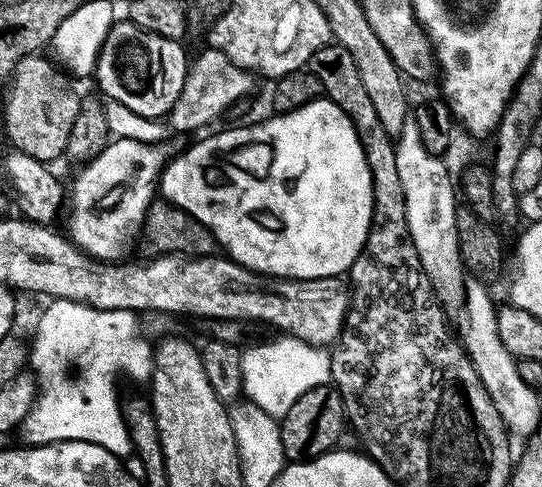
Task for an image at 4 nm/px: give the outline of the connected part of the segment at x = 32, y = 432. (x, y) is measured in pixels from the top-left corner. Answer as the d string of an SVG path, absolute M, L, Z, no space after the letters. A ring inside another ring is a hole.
M53 298L46 304L48 305L36 325L28 349L28 361L31 366L35 365L33 368L36 370L40 388L34 406L20 426L20 434L26 440L23 442L31 446L51 445L57 441L87 441L104 447L104 451L112 451L112 455L119 459L126 459L126 456L131 456L132 446L128 427L122 418L122 405L118 401L114 376L122 370L136 381L147 382L154 372L153 346L142 337L134 313L92 308L90 305L62 298ZM75 365L80 369L80 375L73 381L70 378L70 369Z

